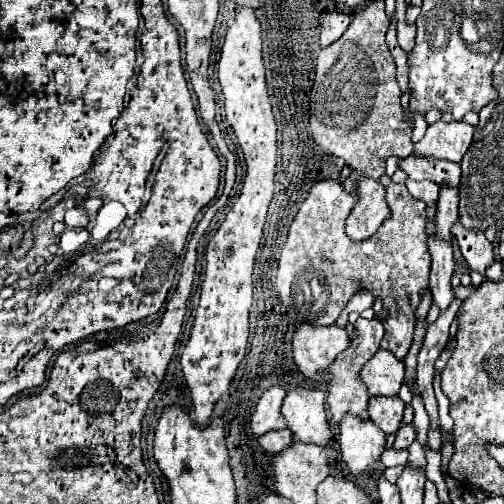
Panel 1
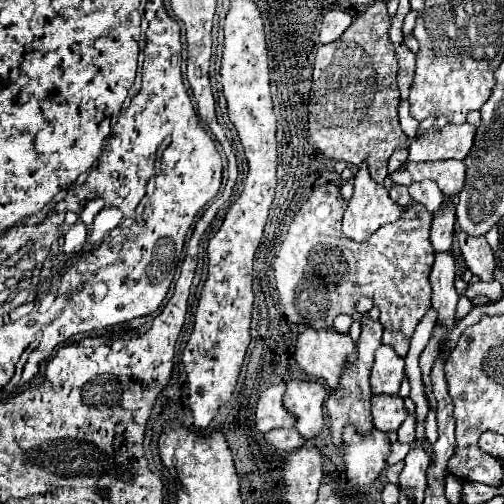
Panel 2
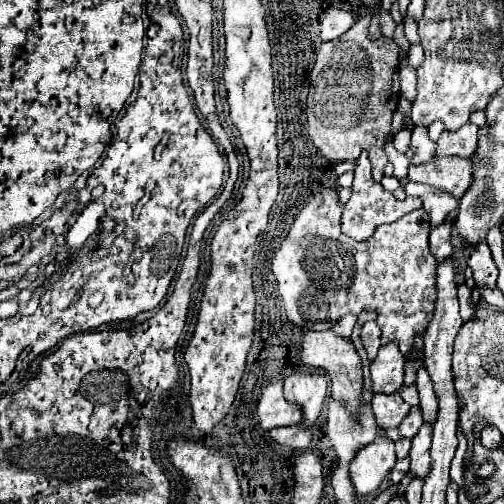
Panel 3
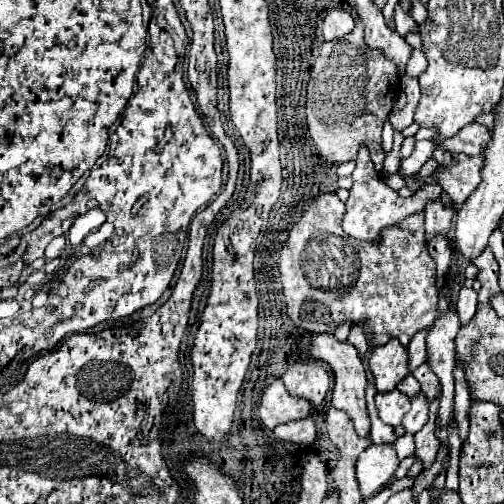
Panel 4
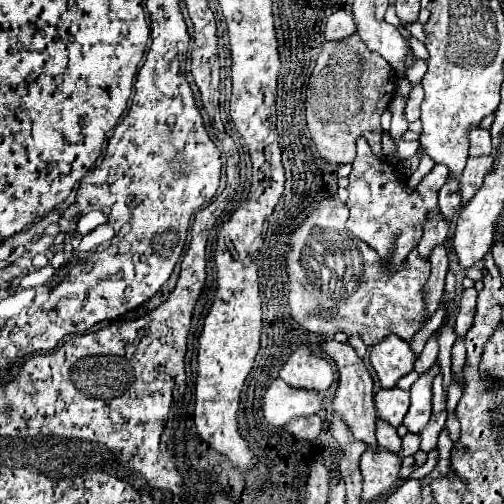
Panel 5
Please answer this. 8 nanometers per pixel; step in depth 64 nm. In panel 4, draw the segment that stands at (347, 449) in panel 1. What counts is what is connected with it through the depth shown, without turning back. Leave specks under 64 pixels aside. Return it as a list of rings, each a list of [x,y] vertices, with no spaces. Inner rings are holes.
[[[390,444],[368,446],[356,462],[356,478],[360,484],[362,498],[370,498],[384,490],[394,478],[400,460]]]

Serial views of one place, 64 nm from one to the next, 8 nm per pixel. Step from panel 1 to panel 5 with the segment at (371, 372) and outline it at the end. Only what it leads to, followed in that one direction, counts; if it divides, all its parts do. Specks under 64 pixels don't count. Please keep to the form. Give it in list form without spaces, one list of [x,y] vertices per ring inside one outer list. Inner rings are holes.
[[[386,336],[372,346],[370,362],[382,388],[392,388],[404,374],[414,370],[414,350],[410,342],[400,340],[400,336]]]

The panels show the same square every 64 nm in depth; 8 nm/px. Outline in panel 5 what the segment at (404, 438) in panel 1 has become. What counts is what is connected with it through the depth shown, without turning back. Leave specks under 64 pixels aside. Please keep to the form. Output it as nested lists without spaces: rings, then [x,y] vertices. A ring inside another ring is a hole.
[[[434,364],[424,374],[420,374],[420,378],[410,388],[412,404],[410,404],[408,414],[404,416],[404,426],[410,432],[422,432],[422,428],[430,420],[430,414],[432,414],[432,380],[438,372],[440,372],[440,364]]]

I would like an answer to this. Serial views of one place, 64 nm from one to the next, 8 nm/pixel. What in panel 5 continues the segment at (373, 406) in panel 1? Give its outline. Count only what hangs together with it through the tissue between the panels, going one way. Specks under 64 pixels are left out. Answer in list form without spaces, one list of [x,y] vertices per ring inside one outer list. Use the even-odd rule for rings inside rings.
[[[390,388],[390,390],[378,390],[376,396],[376,410],[378,410],[378,416],[392,424],[394,428],[398,428],[404,420],[404,414],[408,412],[408,406],[410,406],[410,392],[406,390],[400,390],[400,388]]]

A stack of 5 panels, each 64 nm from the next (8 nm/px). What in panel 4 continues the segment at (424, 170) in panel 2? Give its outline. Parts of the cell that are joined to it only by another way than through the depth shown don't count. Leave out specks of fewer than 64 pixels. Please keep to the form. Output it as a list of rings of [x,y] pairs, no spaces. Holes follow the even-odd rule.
[[[460,154],[454,166],[438,166],[434,174],[442,190],[446,190],[452,196],[452,200],[460,206],[478,188],[482,166],[484,166],[482,156]]]

